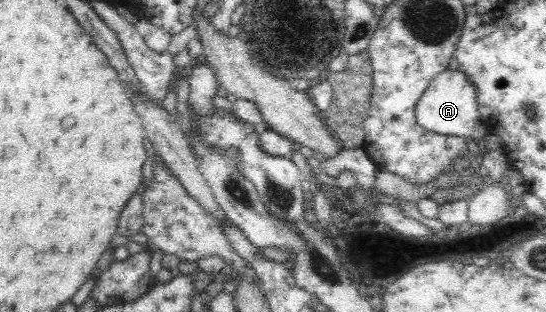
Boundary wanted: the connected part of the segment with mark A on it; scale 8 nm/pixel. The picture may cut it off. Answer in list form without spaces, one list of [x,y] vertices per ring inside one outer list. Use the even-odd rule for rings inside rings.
[[[447,68],[436,75],[419,98],[415,109],[416,122],[427,131],[462,138],[471,137],[479,141],[486,134],[486,127],[481,123],[477,97],[477,89],[467,75],[459,69]]]

